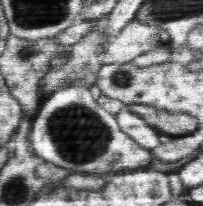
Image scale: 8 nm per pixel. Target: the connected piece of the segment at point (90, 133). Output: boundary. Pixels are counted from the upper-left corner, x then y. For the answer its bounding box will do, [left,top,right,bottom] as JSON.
[28,83,153,173]

